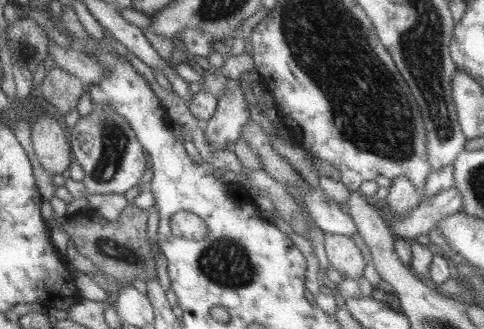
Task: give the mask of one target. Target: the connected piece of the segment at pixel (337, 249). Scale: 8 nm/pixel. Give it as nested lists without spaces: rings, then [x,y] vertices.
[[[325,234],[324,251],[328,265],[331,265],[345,278],[359,277],[367,261],[353,244],[353,240],[345,235]]]

